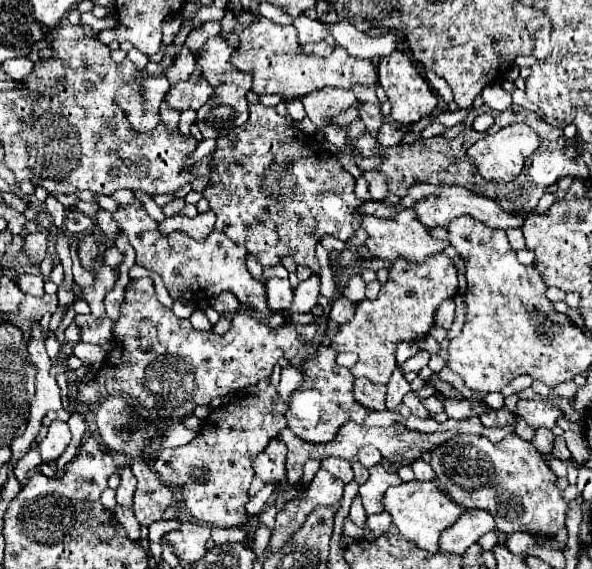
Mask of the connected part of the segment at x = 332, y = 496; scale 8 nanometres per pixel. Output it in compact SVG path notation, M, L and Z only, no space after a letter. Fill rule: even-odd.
M318 470L312 482L302 490L294 500L286 504L282 512L276 514L276 526L272 532L272 540L268 550L278 552L284 544L292 542L292 536L304 524L306 516L314 508L324 508L326 504L340 504L344 492L344 482L328 474L326 470Z

